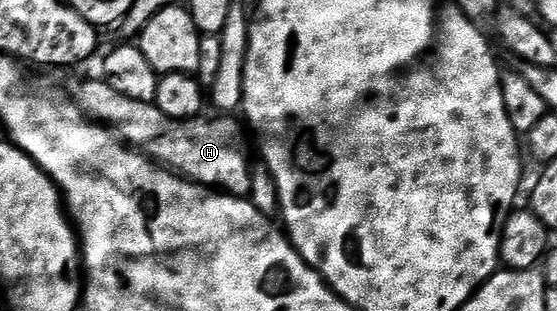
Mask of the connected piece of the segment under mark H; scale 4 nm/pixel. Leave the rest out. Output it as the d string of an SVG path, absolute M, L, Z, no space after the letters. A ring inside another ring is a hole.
M86 79L72 91L74 101L91 120L113 129L129 146L191 183L200 183L235 197L249 196L252 166L246 152L246 139L242 136L243 124L238 124L237 118L173 119L160 113L155 103L132 101L132 97L116 93L110 83L98 79Z

